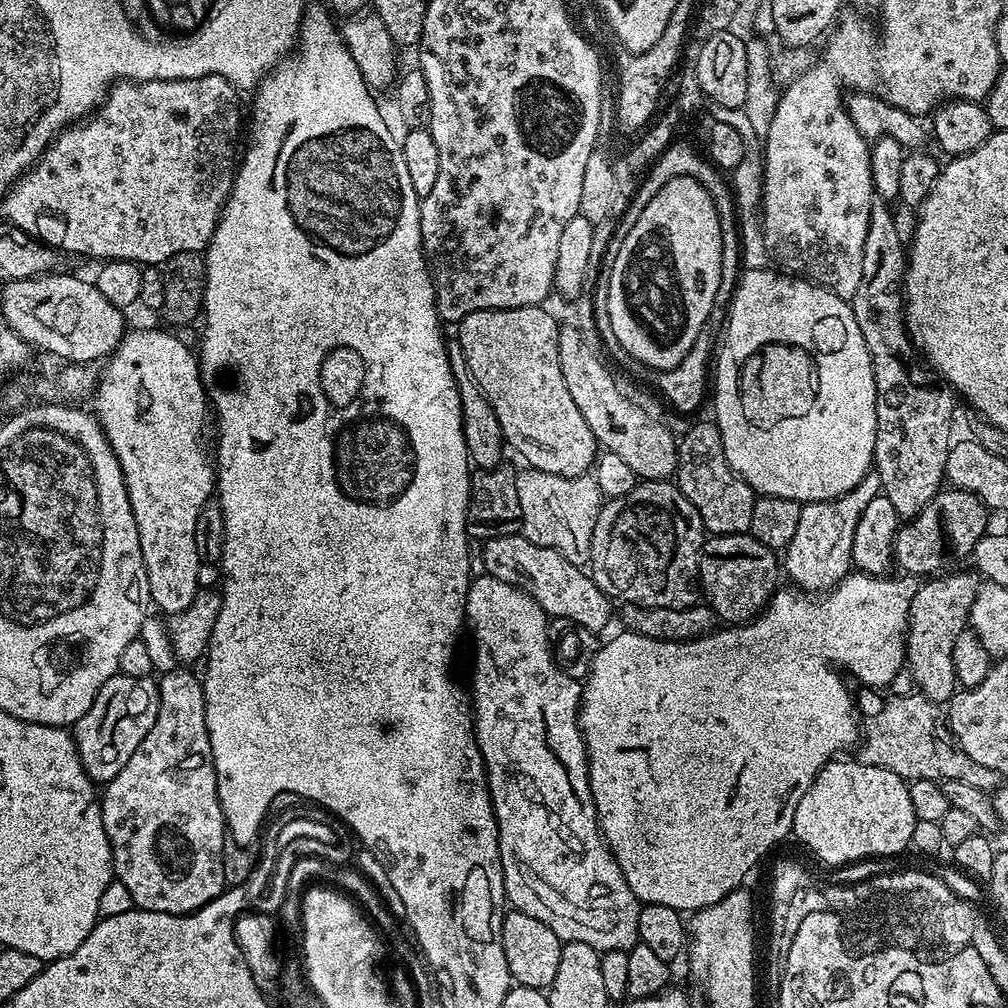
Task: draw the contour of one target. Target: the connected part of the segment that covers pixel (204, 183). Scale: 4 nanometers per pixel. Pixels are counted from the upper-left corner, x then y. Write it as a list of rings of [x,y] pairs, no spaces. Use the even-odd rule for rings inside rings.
[[[203,76],[202,78],[190,78],[189,80],[141,80],[133,82],[131,80],[121,80],[112,85],[108,89],[108,95],[104,97],[102,103],[85,119],[83,122],[69,124],[64,131],[59,132],[56,139],[49,144],[47,150],[40,155],[40,159],[8,189],[4,200],[4,212],[8,215],[7,223],[12,226],[29,226],[39,218],[43,212],[49,212],[52,216],[60,216],[60,220],[64,223],[64,248],[68,252],[77,252],[80,256],[93,256],[96,262],[107,262],[109,260],[135,260],[141,266],[162,266],[174,254],[182,254],[183,252],[203,253],[207,249],[210,238],[216,229],[216,223],[220,220],[220,211],[224,208],[224,203],[228,201],[232,194],[232,181],[236,179],[236,169],[238,167],[238,148],[236,152],[236,143],[241,143],[242,128],[240,132],[240,96],[241,93],[230,82],[226,82],[226,78],[221,76]]]

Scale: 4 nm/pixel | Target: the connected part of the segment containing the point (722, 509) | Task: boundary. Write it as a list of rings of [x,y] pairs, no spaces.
[[[708,419],[702,421],[701,424],[694,425],[684,437],[682,435],[679,437],[678,451],[680,457],[676,463],[674,483],[680,489],[680,493],[688,499],[690,506],[694,506],[694,510],[698,510],[705,529],[712,536],[747,533],[750,526],[750,514],[754,510],[757,493],[753,492],[751,486],[732,469],[730,462],[726,462],[726,454],[722,446],[722,434],[716,423]]]

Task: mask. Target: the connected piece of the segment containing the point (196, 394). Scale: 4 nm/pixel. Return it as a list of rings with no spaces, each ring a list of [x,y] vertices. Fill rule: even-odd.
[[[160,328],[125,331],[116,351],[103,361],[99,369],[94,393],[94,415],[124,475],[126,494],[138,526],[142,562],[146,566],[148,596],[155,607],[157,604],[164,614],[171,614],[186,610],[186,606],[190,606],[196,597],[202,561],[198,546],[194,546],[194,525],[198,523],[202,506],[213,499],[217,479],[209,445],[208,448],[204,445],[204,431],[208,424],[210,428],[210,401],[204,378],[200,375],[197,353],[193,349],[191,352],[172,333],[175,331]]]

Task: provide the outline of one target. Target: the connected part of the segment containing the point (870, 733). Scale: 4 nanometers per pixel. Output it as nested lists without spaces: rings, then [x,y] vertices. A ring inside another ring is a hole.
[[[867,686],[859,689],[854,704],[858,709],[859,719],[862,721],[862,745],[864,749],[858,753],[858,759],[862,764],[869,764],[875,768],[885,768],[894,774],[898,774],[906,782],[914,780],[934,780],[943,782],[953,780],[954,782],[970,782],[970,786],[978,786],[978,790],[989,794],[995,793],[1002,783],[1000,773],[990,770],[990,766],[981,766],[974,762],[970,754],[960,749],[956,742],[956,736],[948,724],[947,711],[937,701],[928,696],[896,696],[887,690],[877,690]]]

